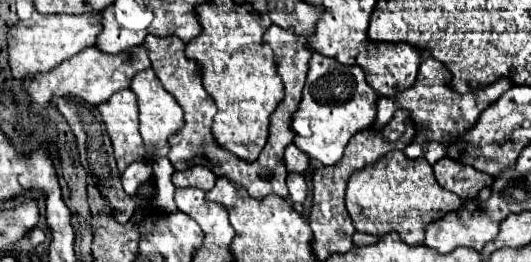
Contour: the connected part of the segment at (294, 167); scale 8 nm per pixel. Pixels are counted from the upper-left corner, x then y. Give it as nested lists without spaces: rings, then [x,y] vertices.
[[[288,144],[284,150],[284,164],[288,172],[304,172],[308,168],[308,156],[302,154],[294,144]]]

